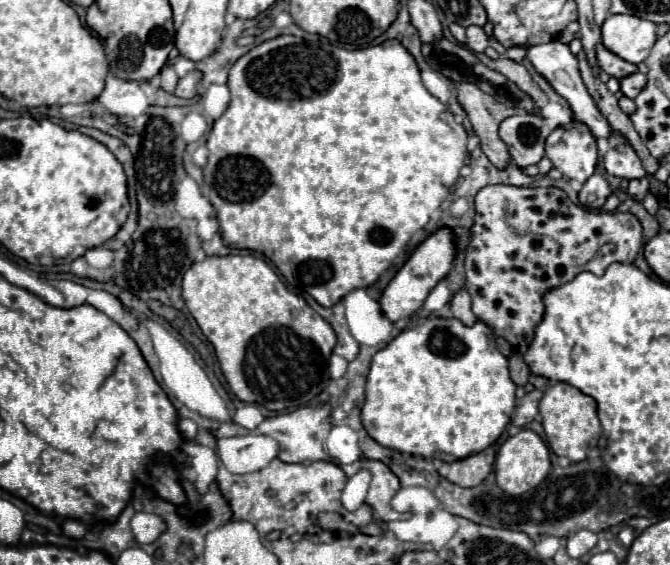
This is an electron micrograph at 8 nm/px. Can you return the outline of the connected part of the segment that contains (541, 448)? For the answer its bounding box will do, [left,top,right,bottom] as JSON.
[495,430,551,496]

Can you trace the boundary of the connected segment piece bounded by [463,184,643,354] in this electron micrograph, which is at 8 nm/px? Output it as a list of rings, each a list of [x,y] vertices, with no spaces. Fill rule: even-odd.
[[[495,184],[495,186],[485,186],[477,192],[475,196],[475,218],[473,218],[473,226],[471,226],[471,242],[469,246],[465,248],[465,284],[467,284],[467,290],[473,298],[473,314],[477,316],[477,320],[485,322],[493,332],[495,336],[501,336],[505,338],[507,342],[511,342],[521,354],[527,352],[529,344],[533,342],[533,336],[535,336],[535,328],[539,326],[539,322],[543,320],[543,312],[545,312],[545,306],[543,306],[543,296],[557,288],[557,286],[563,286],[567,282],[571,282],[587,262],[591,262],[593,258],[601,258],[601,254],[607,258],[605,262],[605,268],[611,264],[611,262],[623,262],[623,264],[633,264],[637,252],[641,250],[643,246],[643,228],[641,228],[641,222],[631,214],[631,212],[591,212],[587,208],[581,208],[577,204],[573,204],[567,194],[561,190],[561,188],[555,188],[555,186],[549,186],[549,188],[517,188],[517,186],[505,186],[505,184]]]

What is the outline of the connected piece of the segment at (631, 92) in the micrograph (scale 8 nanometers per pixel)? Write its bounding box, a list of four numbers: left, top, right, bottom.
[621,72,647,98]

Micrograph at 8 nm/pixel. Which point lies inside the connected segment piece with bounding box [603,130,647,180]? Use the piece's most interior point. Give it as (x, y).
(620, 160)

